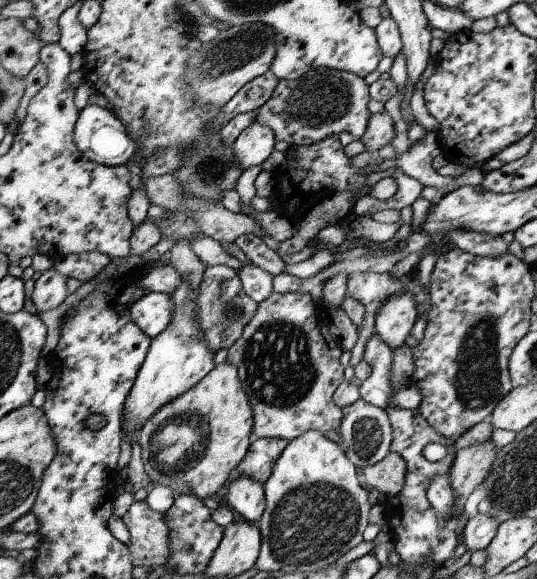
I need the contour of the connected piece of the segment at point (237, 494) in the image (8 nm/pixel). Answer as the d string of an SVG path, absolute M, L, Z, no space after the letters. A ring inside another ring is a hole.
M246 475L237 476L226 484L226 502L227 508L256 525L265 507L263 483Z

